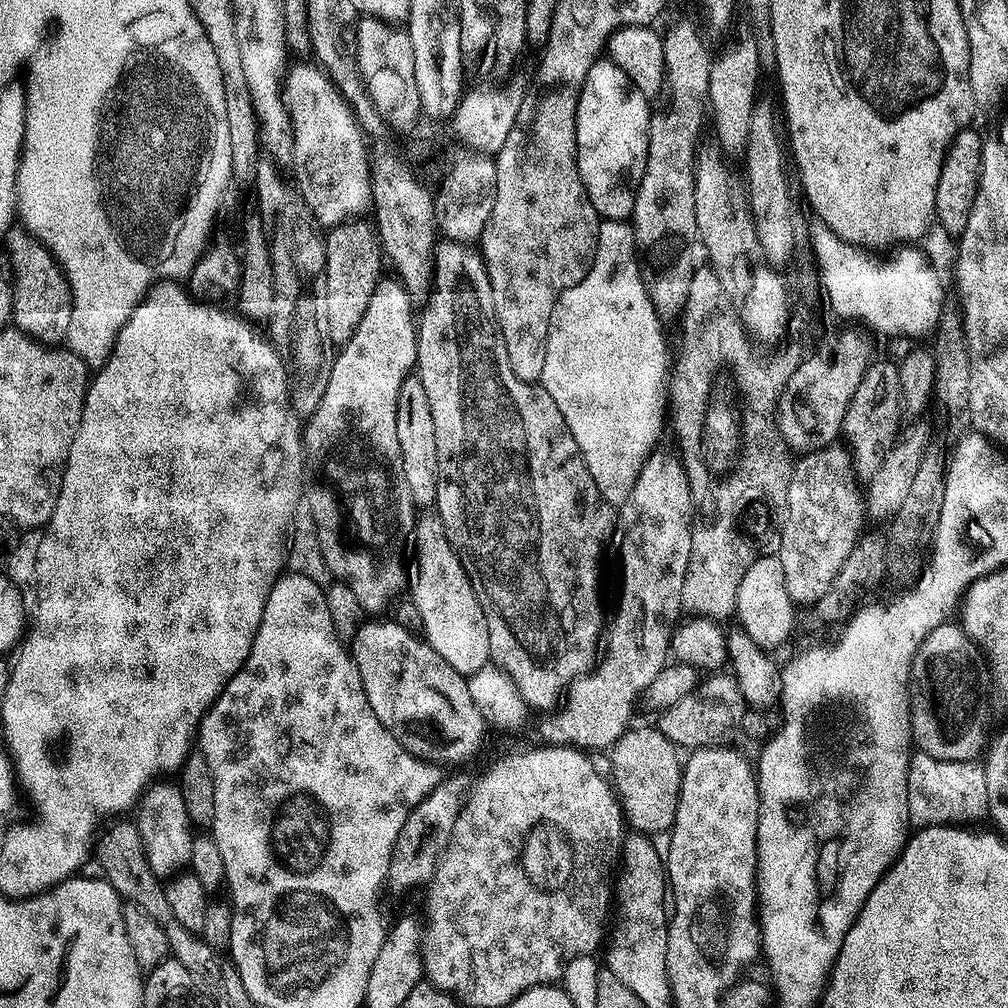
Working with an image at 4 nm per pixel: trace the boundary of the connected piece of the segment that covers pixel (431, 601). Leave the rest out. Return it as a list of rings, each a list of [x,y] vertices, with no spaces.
[[[429,514],[415,521],[414,541],[416,540],[416,577],[411,577],[410,592],[412,588],[412,604],[420,615],[420,624],[424,627],[423,639],[427,640],[429,646],[454,670],[465,674],[473,674],[482,670],[490,662],[490,630],[486,626],[486,618],[478,598],[474,594],[474,586],[450,542],[446,538],[446,530],[442,526],[440,517]]]

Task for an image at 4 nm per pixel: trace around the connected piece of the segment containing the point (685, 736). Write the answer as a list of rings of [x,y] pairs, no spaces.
[[[712,674],[706,684],[701,683],[696,691],[680,700],[672,700],[669,708],[660,716],[658,727],[662,735],[670,738],[680,750],[697,748],[718,748],[733,743],[735,736],[741,735],[740,727],[746,711],[744,696],[740,693],[731,675]]]

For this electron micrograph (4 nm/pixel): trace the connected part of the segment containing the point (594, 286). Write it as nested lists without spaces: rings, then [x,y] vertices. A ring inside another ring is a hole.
[[[604,220],[598,230],[598,242],[596,243],[596,253],[592,263],[588,265],[588,275],[586,282],[573,286],[571,292],[564,292],[554,302],[554,314],[550,314],[548,323],[548,341],[546,342],[546,366],[542,366],[542,374],[539,383],[558,402],[558,410],[562,410],[562,418],[566,418],[566,426],[570,426],[570,434],[574,434],[574,442],[584,455],[586,466],[606,502],[613,506],[627,505],[632,498],[632,491],[636,485],[638,474],[642,466],[648,461],[648,456],[657,447],[656,439],[660,436],[660,431],[664,428],[664,416],[666,420],[666,381],[670,376],[670,364],[668,368],[668,344],[664,341],[665,325],[657,314],[656,308],[652,304],[652,299],[648,293],[645,273],[642,271],[642,260],[638,255],[636,247],[636,232],[632,229],[631,223],[623,220]]]

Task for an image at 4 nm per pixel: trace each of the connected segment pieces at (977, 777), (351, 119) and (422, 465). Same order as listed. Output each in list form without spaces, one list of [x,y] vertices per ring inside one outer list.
[[[919,750],[913,751],[906,780],[908,823],[913,829],[948,824],[952,818],[988,816],[986,774],[983,763],[976,760],[943,760]]]
[[[293,63],[287,69],[284,83],[284,105],[288,108],[288,118],[292,123],[294,136],[294,154],[290,168],[296,171],[294,183],[306,206],[314,214],[316,223],[327,230],[344,223],[349,218],[359,217],[369,211],[372,202],[372,172],[370,169],[370,150],[366,138],[347,100],[332,85],[327,72],[315,63]]]
[[[410,374],[402,382],[398,390],[398,447],[402,449],[402,471],[406,474],[406,486],[410,486],[413,505],[435,505],[438,494],[438,445],[434,442],[434,417],[430,414],[430,401],[426,398],[426,390],[422,386],[419,375]]]

